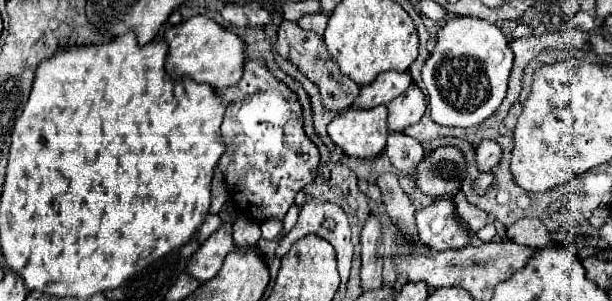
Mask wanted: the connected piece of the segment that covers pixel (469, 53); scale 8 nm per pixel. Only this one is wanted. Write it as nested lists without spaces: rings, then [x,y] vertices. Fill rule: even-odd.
[[[474,16],[446,20],[438,30],[434,52],[422,66],[432,120],[440,126],[470,128],[492,116],[506,96],[512,60],[514,52],[510,42],[496,24]]]

